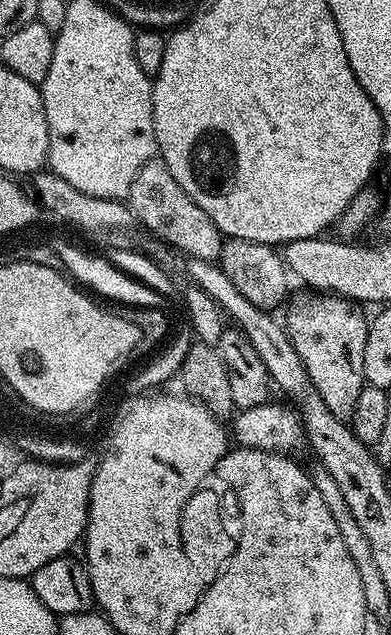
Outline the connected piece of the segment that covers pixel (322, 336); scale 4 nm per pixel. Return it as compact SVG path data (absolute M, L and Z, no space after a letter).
M302 291L302 294L289 302L290 310L284 317L284 328L290 337L292 347L296 347L296 355L304 363L316 391L320 391L320 399L324 399L328 411L336 415L336 419L349 423L356 411L356 399L360 399L360 391L366 384L364 375L364 343L366 342L367 314L362 314L354 306L353 300L337 295L323 295L317 291Z

